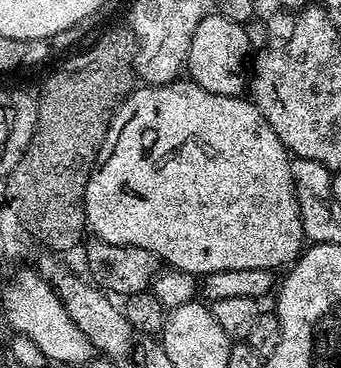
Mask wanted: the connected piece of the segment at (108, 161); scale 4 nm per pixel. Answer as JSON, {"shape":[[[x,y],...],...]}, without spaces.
{"shape":[[[178,80],[166,86],[142,85],[121,103],[117,115],[111,120],[107,136],[99,148],[95,168],[89,177],[85,193],[85,217],[87,226],[96,237],[120,246],[138,246],[155,252],[162,263],[172,269],[182,270],[194,276],[204,276],[229,269],[285,268],[300,255],[307,239],[303,232],[303,220],[299,216],[299,200],[295,196],[295,184],[291,180],[291,155],[275,136],[275,128],[267,124],[263,112],[248,97],[232,98],[207,92],[198,82]]]}

